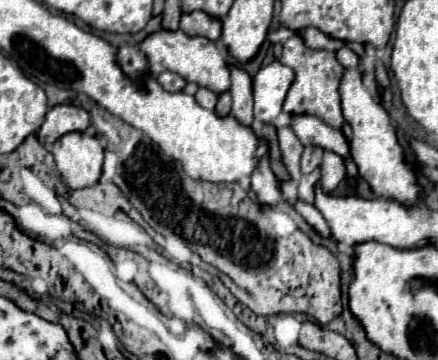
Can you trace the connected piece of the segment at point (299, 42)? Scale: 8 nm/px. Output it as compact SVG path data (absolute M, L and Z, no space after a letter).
M294 34L284 42L284 54L280 58L282 64L290 66L296 74L284 102L284 112L308 112L318 116L328 126L342 130L344 114L340 110L340 74L344 74L342 64L336 58L336 52L330 50L312 50L304 44L304 40Z

